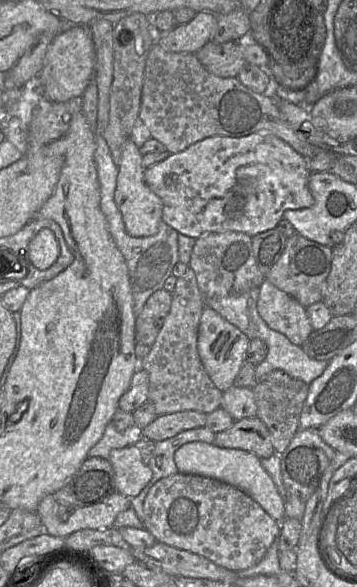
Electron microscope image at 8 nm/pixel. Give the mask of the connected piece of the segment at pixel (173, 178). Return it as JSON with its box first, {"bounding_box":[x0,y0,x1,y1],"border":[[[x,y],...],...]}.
{"bounding_box":[144,132,313,239],"border":[[[256,132],[241,137],[211,136],[197,141],[184,150],[170,154],[165,160],[145,169],[144,180],[148,187],[162,200],[162,220],[177,232],[194,239],[207,233],[221,233],[227,231],[243,232],[249,236],[266,230],[276,228],[282,219],[283,212],[287,209],[309,208],[313,205],[313,197],[308,188],[310,170],[307,167],[307,159],[300,155],[288,143],[277,136],[267,132]]]}

